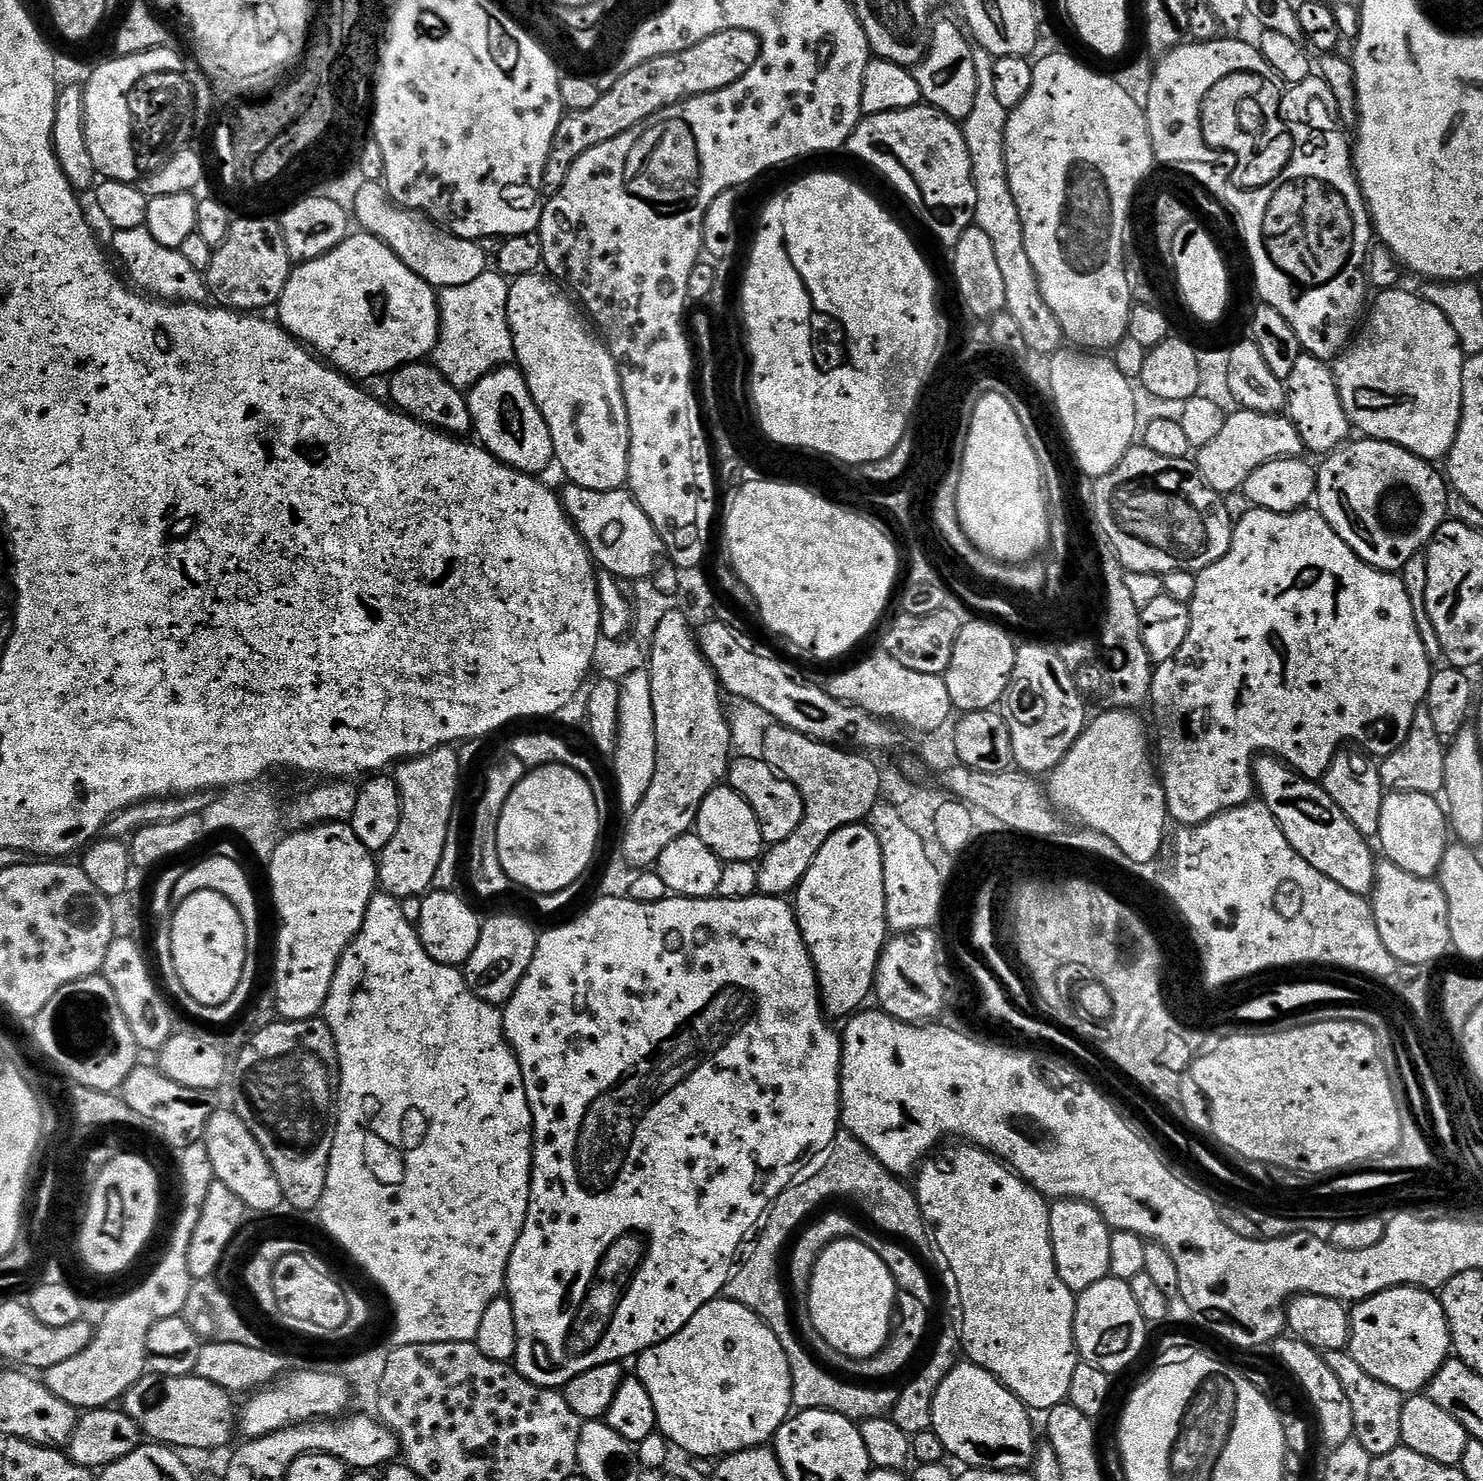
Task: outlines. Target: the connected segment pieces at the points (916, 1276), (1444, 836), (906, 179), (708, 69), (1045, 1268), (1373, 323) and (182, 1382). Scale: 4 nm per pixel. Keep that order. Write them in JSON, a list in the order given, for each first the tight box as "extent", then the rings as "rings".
[{"extent":[786,1211,933,1382],"rings":[[[825,1211],[823,1213],[825,1216],[822,1217],[821,1220],[813,1219],[811,1223],[795,1237],[794,1243],[791,1245],[790,1251],[786,1256],[786,1276],[790,1281],[790,1296],[794,1301],[794,1320],[798,1325],[799,1335],[802,1337],[803,1343],[806,1345],[808,1351],[811,1352],[821,1364],[831,1369],[833,1373],[843,1374],[845,1377],[855,1378],[860,1382],[891,1381],[888,1380],[891,1376],[898,1375],[903,1368],[906,1368],[905,1361],[881,1360],[879,1358],[873,1358],[867,1362],[851,1360],[849,1356],[843,1356],[841,1352],[830,1347],[816,1332],[816,1327],[812,1325],[812,1315],[808,1309],[808,1290],[812,1286],[814,1266],[818,1266],[818,1258],[822,1258],[822,1254],[831,1244],[839,1240],[851,1238],[854,1242],[862,1242],[862,1246],[870,1246],[870,1250],[874,1250],[874,1254],[878,1254],[878,1258],[882,1258],[882,1262],[886,1262],[886,1266],[895,1275],[897,1289],[906,1294],[914,1294],[914,1298],[918,1298],[918,1302],[927,1305],[933,1303],[932,1280],[928,1277],[927,1270],[916,1261],[917,1253],[909,1250],[903,1243],[897,1242],[895,1239],[873,1230],[867,1223],[861,1222],[859,1219],[856,1221],[854,1217],[847,1216],[844,1212],[827,1212],[828,1211]]]},{"extent":[1378,792,1450,880],"rings":[[[1388,792],[1382,802],[1378,843],[1383,859],[1406,870],[1406,874],[1414,874],[1427,880],[1433,879],[1440,871],[1442,858],[1450,843],[1450,821],[1441,801],[1426,794]]]},{"extent":[846,106,978,246],"rings":[[[917,106],[897,112],[864,116],[853,130],[846,148],[862,163],[869,164],[876,172],[881,172],[904,195],[905,202],[916,211],[917,218],[936,235],[938,243],[954,246],[958,238],[962,238],[962,234],[973,227],[978,206],[978,190],[974,190],[970,150],[966,150],[964,129],[938,109]]]},{"extent":[543,30,760,194],"rings":[[[722,30],[718,34],[710,34],[710,38],[702,38],[702,42],[686,50],[662,54],[634,66],[634,70],[620,72],[617,80],[601,91],[595,106],[587,110],[565,111],[550,146],[543,191],[548,194],[559,192],[574,162],[578,162],[586,150],[594,150],[594,146],[602,146],[602,142],[610,142],[618,138],[618,134],[626,134],[626,130],[646,122],[646,118],[664,108],[691,100],[693,96],[717,92],[738,82],[738,78],[742,78],[742,74],[746,74],[759,57],[760,40],[750,30]]]},{"extent":[914,1142,1078,1410],"rings":[[[960,1142],[957,1145],[957,1148],[941,1147],[939,1151],[925,1159],[918,1169],[918,1175],[915,1177],[915,1180],[917,1180],[916,1184],[914,1183],[914,1191],[924,1219],[930,1225],[934,1244],[940,1247],[940,1252],[944,1255],[949,1270],[952,1271],[952,1280],[956,1283],[956,1292],[960,1295],[960,1312],[964,1317],[959,1317],[958,1323],[963,1355],[982,1370],[994,1374],[994,1378],[1001,1380],[1029,1409],[1041,1408],[1041,1410],[1047,1410],[1053,1408],[1067,1401],[1070,1378],[1074,1375],[1078,1363],[1078,1353],[1076,1339],[1074,1338],[1076,1296],[1066,1286],[1066,1282],[1062,1282],[1062,1278],[1058,1278],[1058,1266],[1054,1262],[1054,1250],[1050,1242],[1049,1201],[1041,1192],[1037,1192],[1036,1189],[1030,1187],[1021,1176],[1017,1176],[1008,1167],[1007,1163],[997,1160],[985,1148],[977,1148],[971,1142]]]},{"extent":[1334,286,1466,462],"rings":[[[1400,286],[1385,288],[1376,301],[1371,301],[1368,321],[1366,316],[1358,335],[1336,357],[1334,371],[1338,394],[1348,415],[1348,423],[1355,431],[1356,428],[1360,431],[1357,433],[1402,446],[1429,462],[1443,461],[1452,449],[1463,418],[1462,376],[1466,357],[1446,314],[1423,295],[1416,293],[1415,296],[1402,289]]]},{"extent":[122,1374,238,1452],"rings":[[[146,1374],[125,1394],[122,1410],[139,1426],[141,1433],[149,1441],[163,1444],[173,1450],[197,1448],[200,1452],[212,1452],[215,1448],[224,1448],[238,1432],[238,1408],[232,1405],[233,1397],[222,1386],[206,1382],[206,1378],[191,1376],[157,1376]]]}]

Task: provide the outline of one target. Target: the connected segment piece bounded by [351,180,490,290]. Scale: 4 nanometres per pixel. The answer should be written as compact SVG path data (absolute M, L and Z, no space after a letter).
M366 180L362 190L358 191L354 198L354 204L351 208L354 213L359 227L372 236L378 237L384 244L390 246L390 250L394 250L394 254L398 254L398 258L402 262L406 262L406 266L415 268L420 277L426 283L432 285L433 288L439 290L441 288L449 288L450 286L466 286L466 282L474 282L474 278L478 278L483 272L489 271L490 256L483 252L481 245L475 240L467 240L461 236L456 236L452 232L445 232L439 224L435 224L433 220L428 219L422 212L409 212L407 208L401 208L392 203L391 196L388 195L388 189L383 183Z

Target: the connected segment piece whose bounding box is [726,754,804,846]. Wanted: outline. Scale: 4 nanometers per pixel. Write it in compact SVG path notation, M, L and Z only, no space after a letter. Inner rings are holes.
M759 755L738 756L728 765L727 787L742 794L742 798L750 802L750 810L754 810L758 826L762 826L765 845L786 842L786 838L790 838L790 834L798 830L798 822L802 822L804 817L802 794L798 794L794 785L785 776L779 776Z

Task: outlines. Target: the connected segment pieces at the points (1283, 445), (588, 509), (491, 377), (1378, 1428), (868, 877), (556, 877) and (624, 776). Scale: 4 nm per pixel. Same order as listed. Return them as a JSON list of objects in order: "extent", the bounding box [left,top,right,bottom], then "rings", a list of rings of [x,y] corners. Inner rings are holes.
[{"extent":[1194,410,1306,494],"rings":[[[1236,410],[1236,413],[1225,415],[1224,425],[1207,446],[1195,449],[1194,463],[1200,477],[1215,492],[1229,494],[1239,493],[1244,487],[1246,478],[1271,460],[1290,460],[1305,455],[1306,449],[1294,422],[1287,415],[1275,412],[1250,412]]]},{"extent":[559,482,664,582],"rings":[[[571,482],[565,485],[564,492],[559,493],[564,513],[572,520],[576,533],[583,538],[593,561],[620,582],[647,581],[661,563],[664,544],[660,541],[658,530],[654,530],[650,518],[646,518],[646,510],[638,506],[631,492],[624,488],[609,492],[586,490],[586,486]]]},{"extent":[466,367,556,474],"rings":[[[519,367],[495,368],[473,388],[467,389],[466,395],[472,432],[481,448],[519,472],[544,474],[540,472],[553,467],[556,451],[550,438],[550,426],[546,426],[546,418],[542,418],[542,410],[538,410]]]},{"extent":[1323,1350,1405,1458],"rings":[[[1347,1350],[1325,1352],[1323,1357],[1326,1366],[1334,1370],[1338,1382],[1342,1382],[1342,1390],[1346,1390],[1346,1399],[1350,1401],[1350,1410],[1354,1410],[1354,1439],[1366,1446],[1373,1458],[1390,1454],[1390,1450],[1401,1447],[1405,1393],[1394,1390],[1394,1386],[1386,1386],[1386,1382],[1378,1382],[1374,1374],[1366,1374],[1366,1370],[1354,1362],[1351,1352]]]},{"extent":[794,822,890,1021],"rings":[[[864,822],[842,826],[838,834],[826,838],[795,890],[794,907],[820,984],[824,1015],[833,1021],[847,1021],[873,995],[880,952],[890,939],[882,846],[878,846],[871,826]]]},{"extent":[498,764,602,898],"rings":[[[547,764],[525,771],[522,782],[514,786],[514,794],[506,798],[506,806],[502,806],[502,818],[498,822],[498,858],[502,862],[502,870],[506,870],[517,889],[541,892],[544,898],[551,898],[555,892],[566,890],[585,879],[584,871],[591,866],[596,856],[596,843],[602,835],[597,795],[597,789],[589,786],[582,774],[561,764]]]},{"extent":[616,671,656,814],"rings":[[[647,671],[634,672],[620,685],[619,745],[616,760],[616,788],[620,791],[620,804],[630,814],[637,808],[654,778],[656,761],[656,735],[654,734],[654,702],[650,702],[650,678]]]}]

